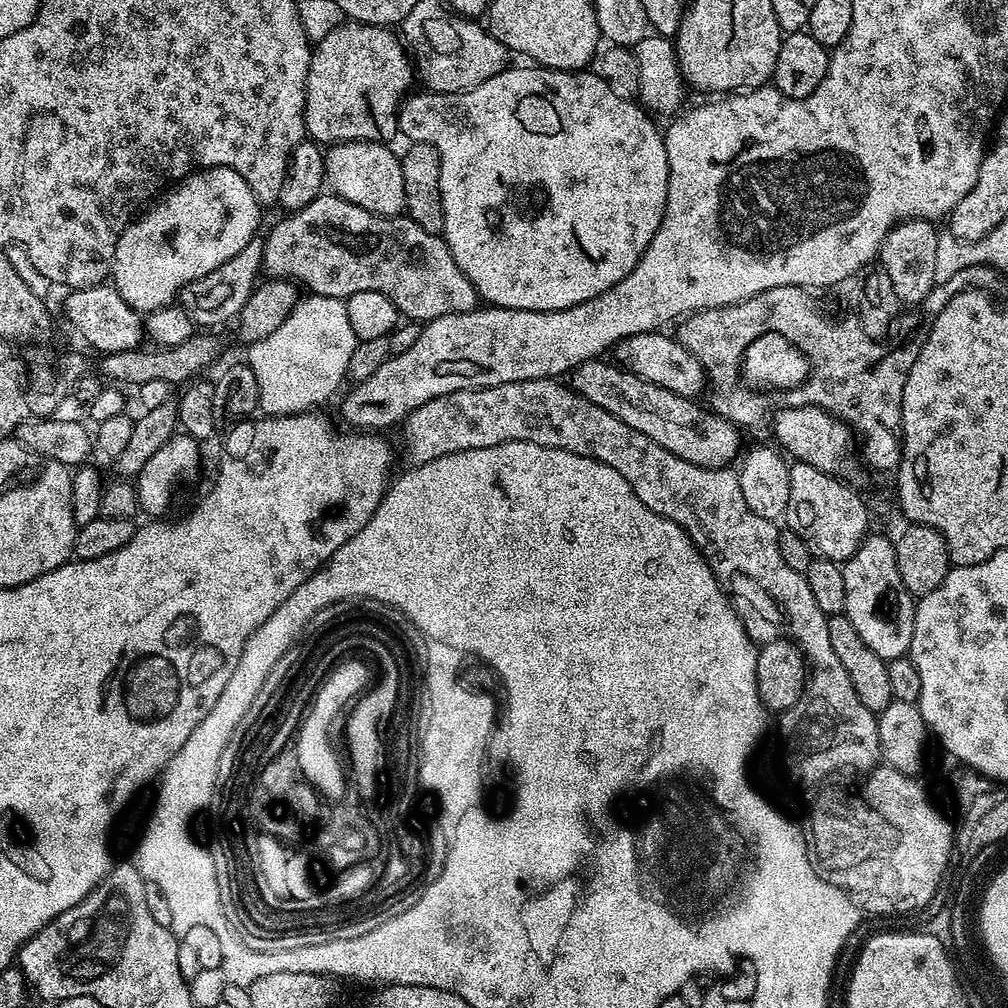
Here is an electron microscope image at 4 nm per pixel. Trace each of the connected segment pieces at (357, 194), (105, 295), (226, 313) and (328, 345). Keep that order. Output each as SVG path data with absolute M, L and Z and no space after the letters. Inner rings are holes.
M355 140L331 145L324 154L324 174L327 187L335 195L341 196L346 202L354 202L354 206L362 206L362 210L370 210L376 216L399 216L404 212L406 185L402 183L400 156L392 153L384 142Z
M111 283L95 284L89 288L73 288L64 300L64 316L68 324L100 354L134 351L145 343L146 333L141 313L135 312L118 294Z
M257 238L246 242L230 262L222 262L218 270L210 270L202 278L198 278L188 285L178 297L179 307L186 310L186 314L192 320L193 325L204 330L216 330L219 324L235 321L239 316L242 306L246 306L246 298L256 289L258 281L262 276L264 267L264 242Z
M308 294L297 299L294 310L262 342L254 342L247 345L246 362L254 370L254 378L258 378L258 394L260 395L259 411L264 416L293 416L296 412L306 412L320 406L320 403L328 396L328 376L340 372L347 362L348 356L352 356L358 347L358 341L354 330L350 330L350 318L346 318L346 306L344 301L329 296Z

